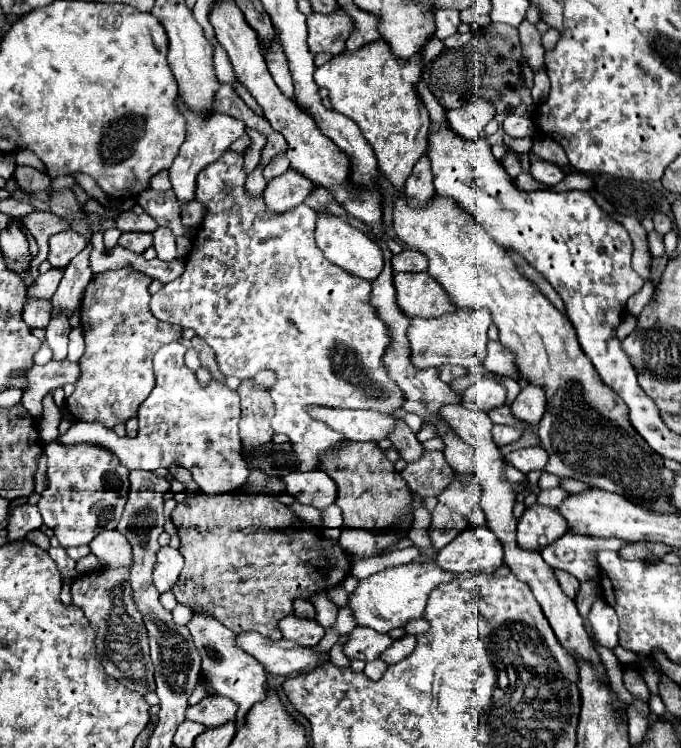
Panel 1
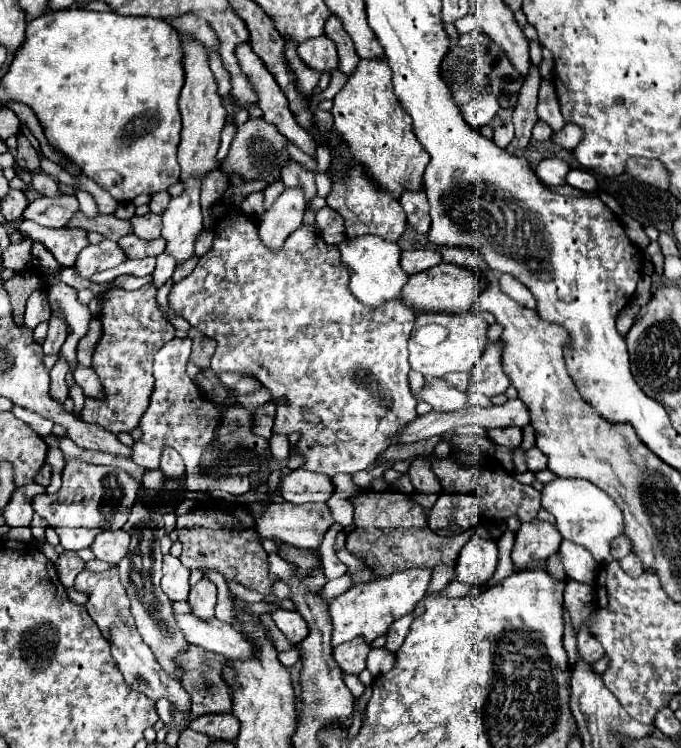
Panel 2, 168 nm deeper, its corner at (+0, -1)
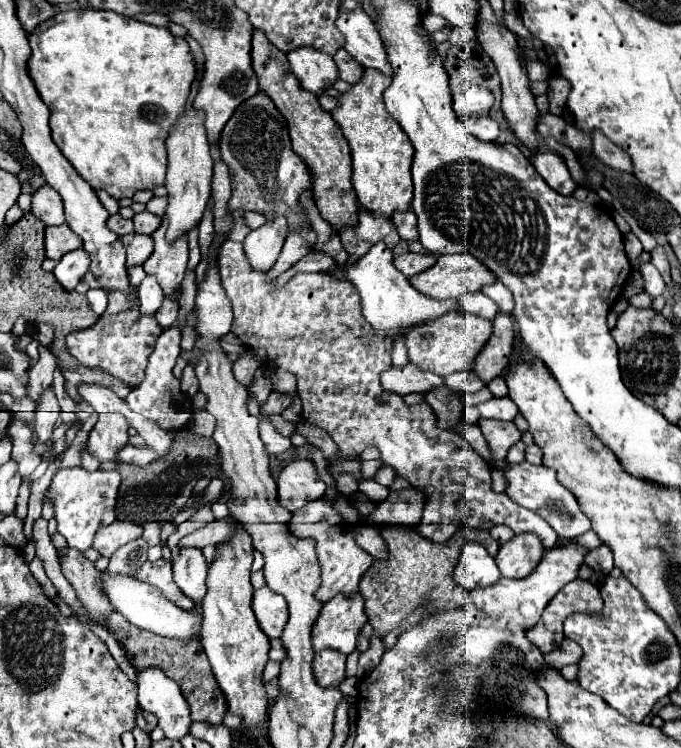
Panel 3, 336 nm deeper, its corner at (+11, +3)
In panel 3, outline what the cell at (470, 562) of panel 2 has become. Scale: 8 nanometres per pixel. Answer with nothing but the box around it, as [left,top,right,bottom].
[454,541,500,591]

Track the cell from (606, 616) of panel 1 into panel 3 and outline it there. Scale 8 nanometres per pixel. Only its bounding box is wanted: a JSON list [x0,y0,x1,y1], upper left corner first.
[544,639,582,669]

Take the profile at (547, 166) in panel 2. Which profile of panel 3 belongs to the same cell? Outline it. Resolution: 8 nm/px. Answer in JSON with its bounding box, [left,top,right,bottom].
[532,151,578,195]

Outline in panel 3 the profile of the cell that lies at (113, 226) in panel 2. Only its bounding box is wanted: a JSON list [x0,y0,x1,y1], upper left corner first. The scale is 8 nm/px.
[108,215,134,237]

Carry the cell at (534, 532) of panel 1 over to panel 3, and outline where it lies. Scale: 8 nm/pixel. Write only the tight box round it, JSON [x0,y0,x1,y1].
[496,533,544,579]

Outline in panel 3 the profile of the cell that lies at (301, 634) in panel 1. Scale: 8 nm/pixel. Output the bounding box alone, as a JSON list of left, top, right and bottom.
[252,587,288,639]

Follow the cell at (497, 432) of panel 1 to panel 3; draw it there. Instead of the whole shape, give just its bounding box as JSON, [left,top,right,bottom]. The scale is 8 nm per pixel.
[478,419,522,469]

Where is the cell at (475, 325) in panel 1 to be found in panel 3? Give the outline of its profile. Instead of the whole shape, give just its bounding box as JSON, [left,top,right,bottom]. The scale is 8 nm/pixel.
[406,311,492,377]

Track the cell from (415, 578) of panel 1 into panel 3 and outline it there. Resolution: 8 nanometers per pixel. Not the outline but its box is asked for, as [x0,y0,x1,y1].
[312,593,366,655]

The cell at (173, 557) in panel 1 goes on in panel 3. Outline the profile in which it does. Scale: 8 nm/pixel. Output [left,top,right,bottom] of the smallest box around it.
[136,559,196,611]

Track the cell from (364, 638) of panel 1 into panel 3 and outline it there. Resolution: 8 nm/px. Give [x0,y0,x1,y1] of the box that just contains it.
[312,649,346,687]

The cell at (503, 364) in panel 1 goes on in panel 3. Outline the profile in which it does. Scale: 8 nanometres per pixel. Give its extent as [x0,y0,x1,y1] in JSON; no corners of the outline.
[458,293,498,319]

